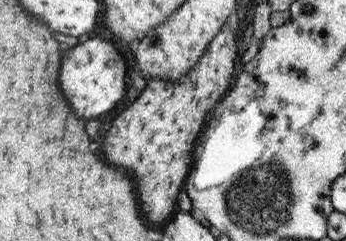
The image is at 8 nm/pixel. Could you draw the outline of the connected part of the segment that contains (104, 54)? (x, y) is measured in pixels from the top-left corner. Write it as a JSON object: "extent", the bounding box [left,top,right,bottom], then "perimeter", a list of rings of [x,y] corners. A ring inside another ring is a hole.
{"extent":[62,39,126,117],"perimeter":[[[86,39],[77,44],[78,47],[70,49],[64,55],[64,67],[62,67],[62,89],[66,93],[72,107],[80,117],[100,117],[102,113],[108,113],[118,105],[118,101],[126,93],[126,63],[116,49],[114,43],[102,41],[102,39],[92,39],[86,43]]]}

